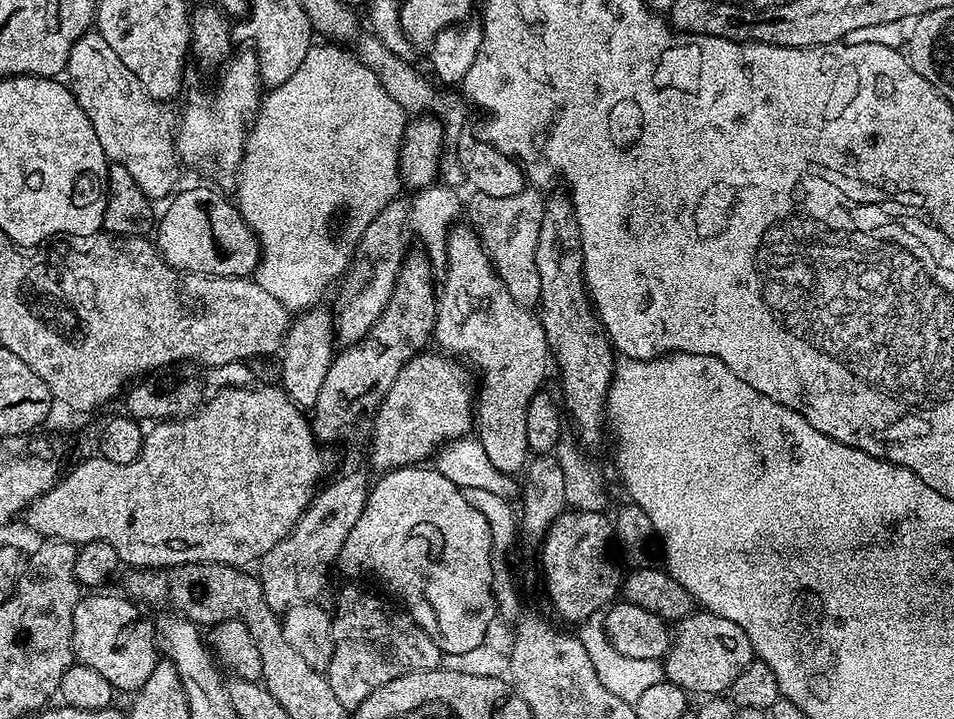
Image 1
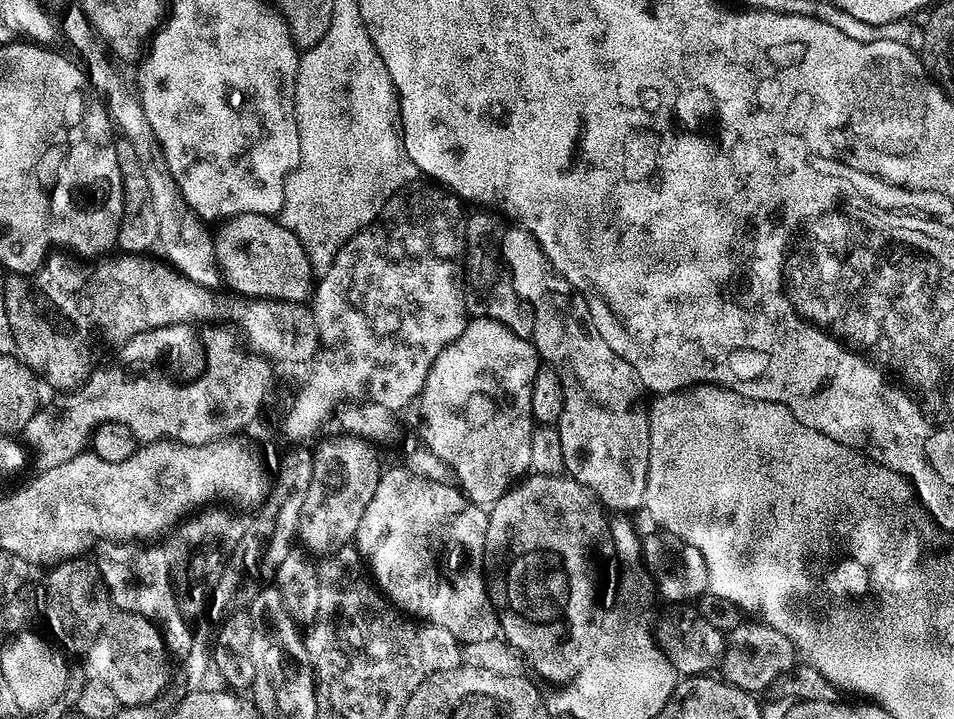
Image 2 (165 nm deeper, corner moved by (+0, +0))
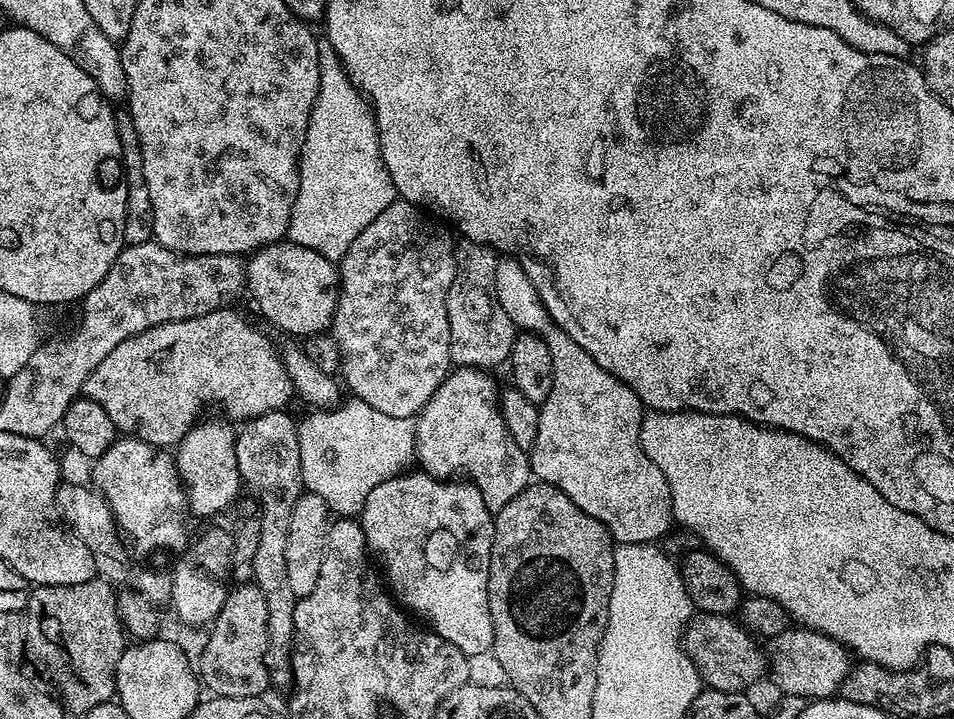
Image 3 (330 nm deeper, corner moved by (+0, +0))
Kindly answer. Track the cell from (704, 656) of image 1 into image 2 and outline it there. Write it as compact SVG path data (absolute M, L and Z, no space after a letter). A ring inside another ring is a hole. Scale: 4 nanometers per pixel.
M742 622L727 633L724 652L721 653L718 672L728 684L753 694L763 693L774 678L797 667L798 657L792 643L784 634L759 622Z

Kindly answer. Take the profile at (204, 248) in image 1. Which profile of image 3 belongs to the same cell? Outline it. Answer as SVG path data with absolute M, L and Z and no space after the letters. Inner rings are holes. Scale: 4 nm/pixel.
M291 242L268 244L251 253L246 264L246 288L256 299L260 312L276 328L289 332L292 336L319 337L332 326L332 316L336 312L336 301L340 298L340 273L337 265L309 248Z

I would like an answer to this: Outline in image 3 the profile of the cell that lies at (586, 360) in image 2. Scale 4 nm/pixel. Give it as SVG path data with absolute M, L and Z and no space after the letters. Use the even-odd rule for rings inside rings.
M500 258L496 262L496 293L502 308L517 329L532 332L544 339L554 362L554 386L550 386L550 394L539 405L538 438L530 450L531 475L537 481L553 484L562 490L586 514L607 526L616 544L650 544L659 541L659 536L666 535L668 527L674 524L672 495L662 470L650 462L640 445L640 427L646 409L638 394L617 376L598 366L595 358L572 337L571 331L563 332L552 321L539 290L532 285L523 266L504 259L508 258Z

